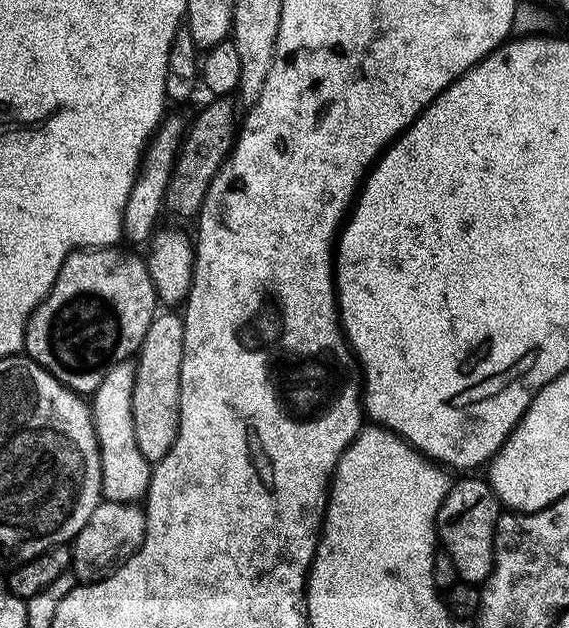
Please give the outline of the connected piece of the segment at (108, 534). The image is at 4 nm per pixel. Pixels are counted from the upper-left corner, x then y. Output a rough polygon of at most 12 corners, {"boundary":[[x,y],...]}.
{"boundary":[[99,503],[72,541],[73,575],[94,583],[141,546],[145,509]]}

